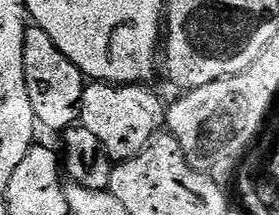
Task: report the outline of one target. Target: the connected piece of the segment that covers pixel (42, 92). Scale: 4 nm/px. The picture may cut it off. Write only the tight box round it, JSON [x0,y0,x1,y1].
[23,23,87,131]

